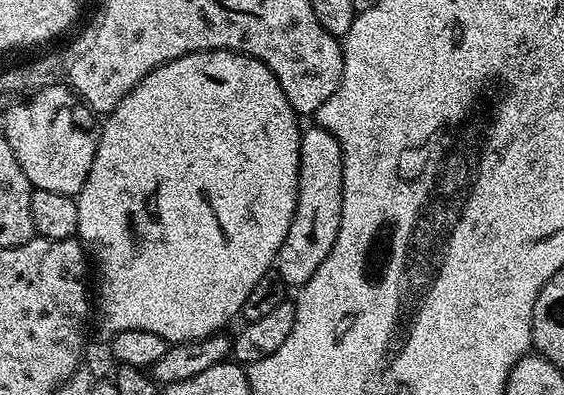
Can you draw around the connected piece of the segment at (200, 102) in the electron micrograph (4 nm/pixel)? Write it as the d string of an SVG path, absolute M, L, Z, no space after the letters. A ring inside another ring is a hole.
M204 49L198 53L188 53L179 59L160 65L151 71L126 97L113 108L113 112L104 118L99 129L97 154L91 163L87 183L76 194L78 225L75 233L87 246L88 252L97 256L97 265L101 268L101 281L109 288L109 293L101 297L105 309L109 312L109 321L116 327L151 331L167 343L202 341L205 337L220 334L221 329L234 316L240 314L247 295L251 295L255 283L263 279L274 268L275 263L269 253L277 253L277 237L221 237L221 221L229 221L229 213L221 213L221 205L237 205L237 189L245 189L245 173L253 173L253 165L269 165L267 159L255 157L253 135L259 131L261 111L259 98L266 96L265 85L274 84L273 73L258 57L247 53L236 53L233 49ZM148 185L158 185L166 189L162 197L145 197L149 193Z

